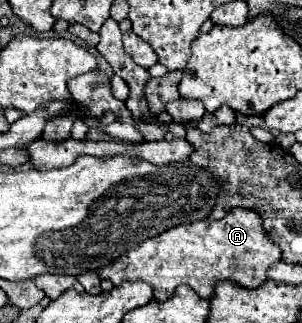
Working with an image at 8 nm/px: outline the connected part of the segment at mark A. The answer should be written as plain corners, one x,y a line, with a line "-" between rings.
235,208
221,220
201,220
175,226
135,248
99,270
101,280
109,278
115,286
129,280
143,280
155,286
155,300
173,296
179,284
189,284
203,298
215,294
215,284
229,280
243,288
259,288
267,280
271,264
281,260
281,248
267,236
263,220
255,210

